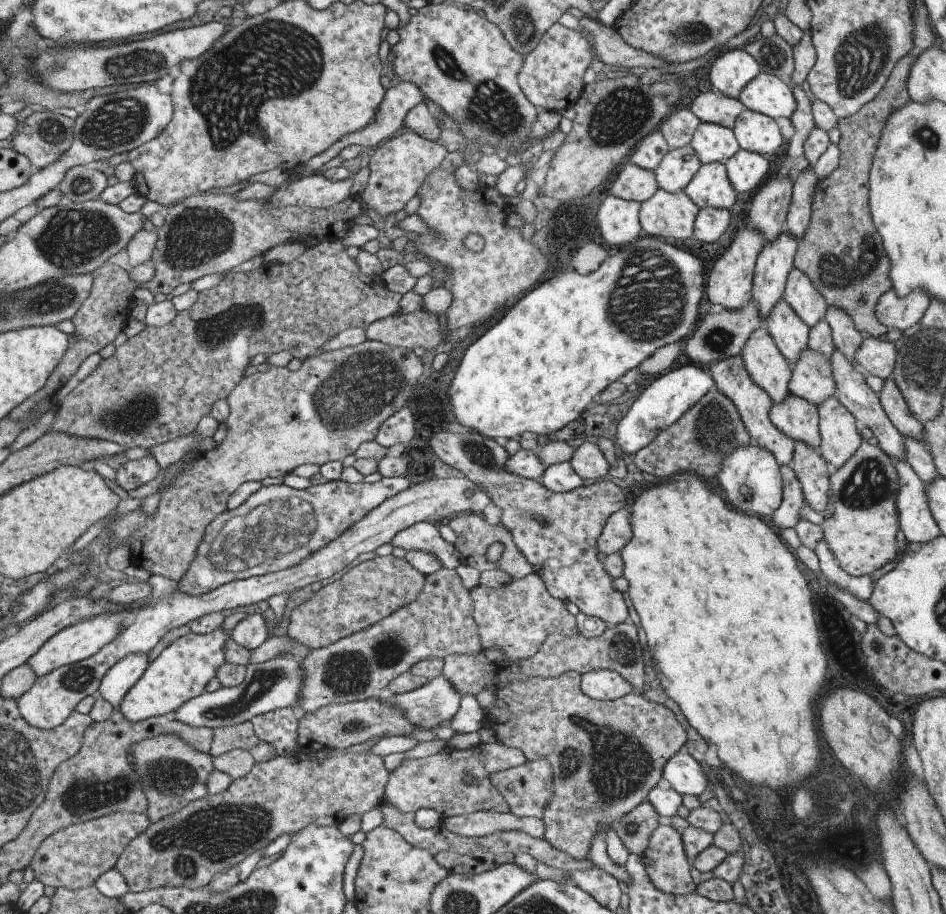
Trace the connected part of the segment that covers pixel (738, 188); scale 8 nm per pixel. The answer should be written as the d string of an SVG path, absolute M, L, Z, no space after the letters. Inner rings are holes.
M737 149L723 163L728 181L736 194L747 194L759 188L767 176L767 161L760 154Z

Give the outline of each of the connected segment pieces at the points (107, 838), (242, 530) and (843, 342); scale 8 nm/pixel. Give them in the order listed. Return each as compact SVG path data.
M119 811L58 830L47 837L30 864L44 886L74 891L92 887L99 877L115 869L126 848L153 823L145 813Z
M381 477L379 481L374 483L327 481L325 484L311 485L301 490L290 488L287 484L262 486L257 492L250 495L242 505L234 510L227 509L206 528L196 557L180 580L180 590L188 595L199 596L214 591L231 581L290 569L292 566L298 565L304 558L310 557L311 553L333 541L348 526L365 516L380 502L407 487L407 480L403 477Z
M826 304L824 319L829 325L834 346L855 364L853 355L863 338L854 327L851 317L842 308Z

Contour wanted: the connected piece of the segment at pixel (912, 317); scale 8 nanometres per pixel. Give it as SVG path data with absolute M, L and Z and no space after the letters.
M889 287L876 302L875 318L887 330L897 328L903 331L920 320L928 307L928 299L928 294L919 287L904 297L898 297Z

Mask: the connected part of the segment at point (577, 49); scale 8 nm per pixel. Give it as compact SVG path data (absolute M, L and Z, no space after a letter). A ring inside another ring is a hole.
M553 23L543 33L533 50L523 56L524 61L517 73L516 81L525 98L537 110L561 113L566 108L573 108L584 85L581 77L594 54L589 42L583 38L585 35L579 29L570 30L558 23Z

